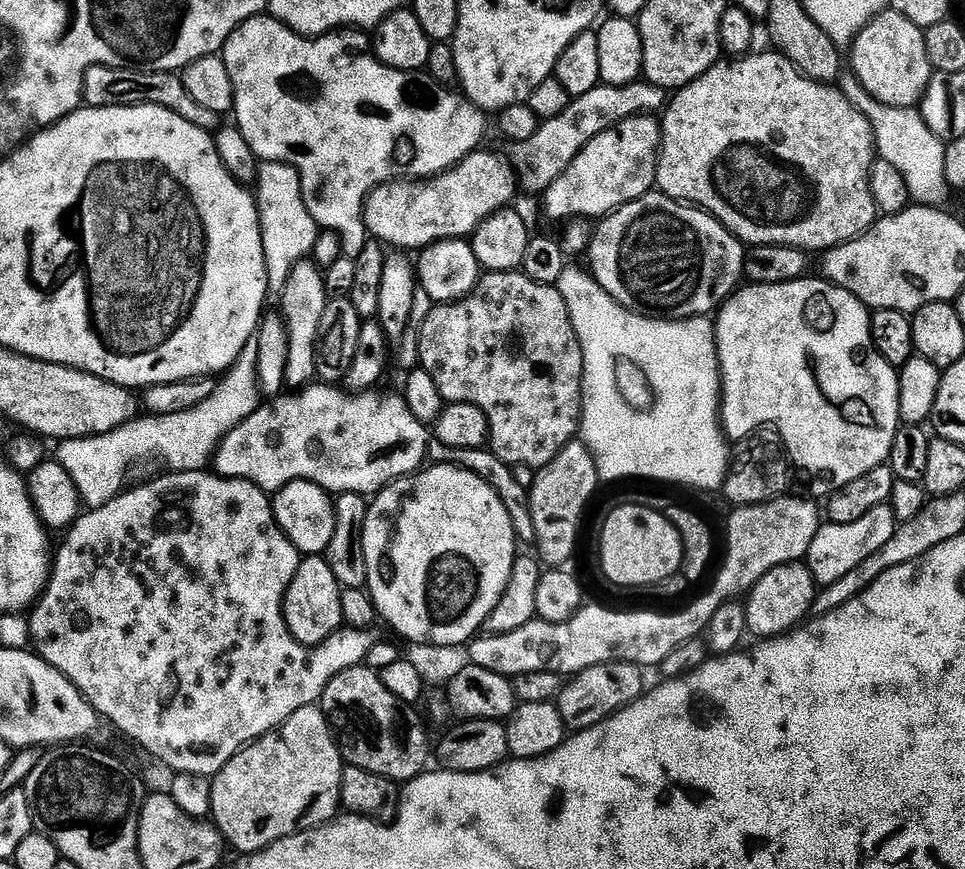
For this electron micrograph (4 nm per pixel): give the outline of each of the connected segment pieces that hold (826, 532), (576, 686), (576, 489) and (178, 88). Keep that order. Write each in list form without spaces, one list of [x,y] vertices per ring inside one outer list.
[[[888,504],[878,506],[866,514],[866,518],[858,518],[858,522],[846,522],[845,524],[821,523],[819,530],[814,534],[814,542],[810,542],[810,550],[806,557],[808,568],[814,574],[817,585],[827,586],[838,582],[854,566],[862,566],[866,558],[870,558],[890,538],[894,538],[898,527],[898,521]]]
[[[626,662],[599,664],[576,673],[561,687],[560,695],[554,701],[564,719],[565,729],[589,728],[610,718],[615,712],[621,712],[628,704],[633,704],[646,691],[643,675],[645,673],[637,665]]]
[[[582,442],[567,444],[549,464],[537,471],[536,481],[528,493],[528,505],[536,527],[535,551],[545,565],[567,565],[564,563],[575,554],[576,539],[580,536],[580,519],[596,492],[596,484],[600,483],[594,458]]]
[[[95,64],[84,75],[83,103],[89,108],[121,108],[127,104],[161,104],[174,114],[194,122],[194,126],[205,130],[217,127],[218,113],[198,106],[194,98],[184,89],[184,81],[174,72],[145,72],[139,68],[111,68],[105,64]]]

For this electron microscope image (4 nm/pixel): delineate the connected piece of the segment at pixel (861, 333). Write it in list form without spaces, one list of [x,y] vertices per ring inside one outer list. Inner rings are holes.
[[[801,278],[791,280],[785,284],[754,284],[741,286],[720,305],[714,316],[716,326],[716,353],[720,359],[720,423],[722,431],[729,441],[744,442],[749,439],[751,432],[764,428],[769,424],[780,431],[779,443],[789,461],[796,464],[804,472],[809,472],[816,480],[821,480],[828,490],[835,490],[846,486],[846,482],[854,482],[854,478],[862,478],[866,470],[874,470],[874,466],[885,463],[894,446],[896,432],[902,427],[900,411],[898,410],[898,394],[900,393],[900,373],[878,350],[870,334],[872,317],[870,309],[850,290],[842,290],[838,285],[823,278],[808,280]]]

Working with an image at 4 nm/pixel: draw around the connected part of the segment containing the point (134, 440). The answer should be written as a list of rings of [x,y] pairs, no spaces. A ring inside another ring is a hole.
[[[253,342],[244,347],[240,357],[219,379],[210,398],[206,398],[204,402],[198,402],[198,406],[165,416],[144,414],[141,420],[133,418],[123,424],[121,428],[114,429],[113,432],[103,432],[100,436],[83,436],[73,440],[59,441],[55,445],[54,458],[62,466],[62,470],[66,470],[66,474],[70,474],[70,478],[74,478],[74,486],[78,486],[80,499],[89,509],[101,508],[106,506],[106,502],[114,499],[125,487],[124,478],[128,468],[138,463],[139,460],[148,460],[151,456],[157,456],[158,459],[164,460],[165,469],[174,472],[199,472],[207,469],[210,461],[216,455],[216,449],[226,438],[226,434],[230,434],[230,430],[234,430],[239,424],[246,422],[246,418],[250,418],[250,414],[254,414],[262,403],[260,387],[257,384],[257,366],[258,346]]]

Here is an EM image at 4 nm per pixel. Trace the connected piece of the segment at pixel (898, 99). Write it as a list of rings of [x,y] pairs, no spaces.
[[[891,10],[881,12],[862,29],[855,44],[851,45],[850,52],[851,71],[878,102],[916,108],[923,100],[924,91],[928,89],[934,73],[926,54],[924,29],[910,22],[910,18]]]

